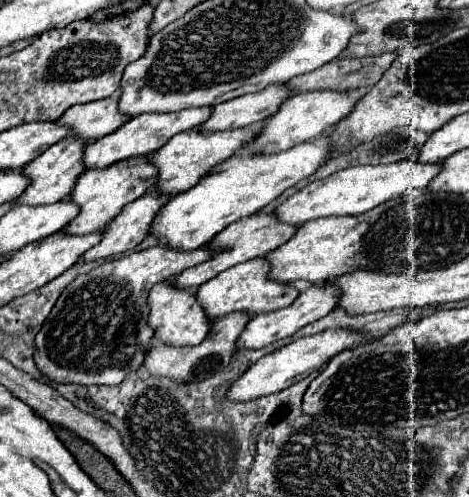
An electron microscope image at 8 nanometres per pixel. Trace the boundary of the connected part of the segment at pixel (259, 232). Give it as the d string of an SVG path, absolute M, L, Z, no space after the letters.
M259 212L259 214L253 214L253 216L249 216L249 218L243 218L243 220L235 222L235 224L231 224L231 226L227 226L223 232L219 232L219 234L209 242L209 246L211 246L213 250L217 250L217 248L227 248L227 250L215 254L211 260L207 260L207 262L203 262L203 264L197 264L197 266L191 268L191 270L181 272L181 274L173 280L173 284L175 284L177 288L195 290L199 284L205 284L207 280L215 278L219 272L223 272L223 270L227 270L227 268L231 268L231 266L235 266L235 264L241 264L241 262L247 262L247 260L253 260L253 258L257 258L257 256L265 256L265 254L273 252L273 248L283 246L283 242L287 242L291 236L295 236L295 232L297 232L297 226L291 226L291 224L287 224L287 222L277 220L277 216L275 216L273 212L271 212L271 214L261 214L261 212Z

